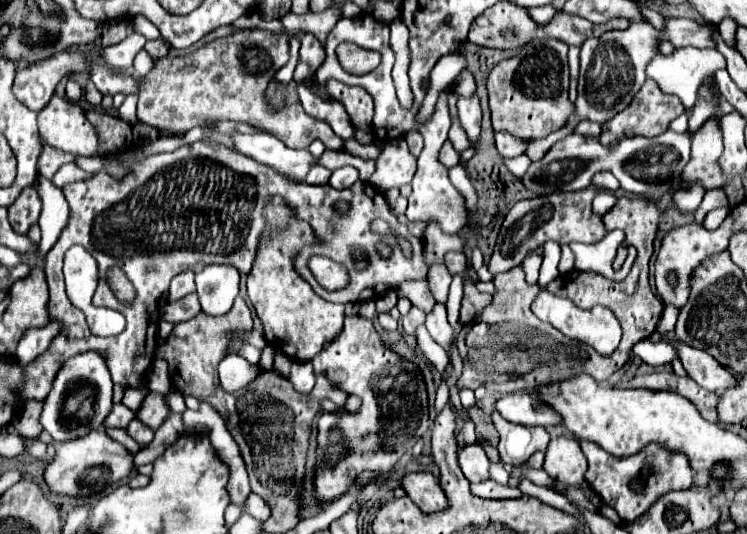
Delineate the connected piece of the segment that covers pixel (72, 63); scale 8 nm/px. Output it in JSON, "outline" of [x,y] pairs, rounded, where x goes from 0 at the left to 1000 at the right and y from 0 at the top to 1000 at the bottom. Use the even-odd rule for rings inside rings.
{"outline":[[[88,96],[72,107],[64,107],[64,114],[48,114],[46,122],[37,122],[32,129],[21,133],[21,148],[16,159],[19,182],[32,193],[43,208],[54,208],[62,189],[72,178],[75,155],[96,133],[107,133],[120,107],[107,96]]]}

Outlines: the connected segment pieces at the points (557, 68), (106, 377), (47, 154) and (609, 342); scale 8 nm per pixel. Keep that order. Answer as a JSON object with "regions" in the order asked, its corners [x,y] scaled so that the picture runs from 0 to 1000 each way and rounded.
{"regions":[[[[720,58],[720,69],[696,92],[683,110],[669,114],[653,140],[653,185],[661,245],[688,249],[699,264],[728,260],[758,234],[768,212],[768,193],[760,185],[760,96],[747,96],[747,73],[731,69]]],[[[120,657],[104,669],[94,669],[94,676],[88,676],[80,687],[70,717],[70,732],[59,747],[54,792],[72,826],[94,826],[99,818],[112,818],[115,811],[134,803],[147,766],[150,766],[150,710],[145,684],[134,669],[134,661]]],[[[56,264],[56,279],[51,290],[51,324],[62,335],[70,335],[70,328],[94,301],[102,301],[104,290],[99,287],[88,287],[83,279],[72,279],[70,272],[62,272],[62,264]]],[[[723,545],[720,556],[715,560],[712,567],[712,582],[715,590],[723,597],[723,601],[731,601],[736,605],[739,612],[744,612],[750,624],[755,624],[758,631],[763,635],[771,635],[776,642],[784,642],[790,646],[795,657],[801,657],[803,665],[817,665],[827,642],[830,642],[830,631],[833,631],[833,616],[830,616],[830,605],[825,601],[822,586],[811,575],[793,575],[793,579],[776,579],[771,571],[766,571],[763,560],[752,560],[752,556],[744,556],[734,545]]]]}

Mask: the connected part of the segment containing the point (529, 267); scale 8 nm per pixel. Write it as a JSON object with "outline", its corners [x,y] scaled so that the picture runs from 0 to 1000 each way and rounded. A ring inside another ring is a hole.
{"outline":[[[710,474],[707,481],[701,485],[697,498],[701,511],[704,511],[704,530],[715,534],[720,526],[720,504],[723,504],[723,493],[726,493],[726,481],[720,474]]]}

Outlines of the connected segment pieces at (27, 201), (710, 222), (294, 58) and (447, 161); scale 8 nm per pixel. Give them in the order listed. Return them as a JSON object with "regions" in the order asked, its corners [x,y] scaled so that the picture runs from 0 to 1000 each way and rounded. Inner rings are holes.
{"regions":[[[[35,350],[27,369],[11,388],[11,410],[21,436],[35,436],[54,406],[54,365],[46,350]]],[[[967,388],[950,395],[942,410],[941,423],[948,431],[960,429],[976,401],[977,393],[977,388]]],[[[391,73],[390,81],[390,97],[388,109],[383,122],[369,137],[369,148],[375,152],[375,155],[386,155],[388,148],[392,146],[394,131],[400,114],[400,92],[402,92],[402,75],[400,73]]],[[[597,262],[590,277],[588,301],[598,315],[604,315],[614,307],[616,290],[613,285],[610,285],[605,268],[601,262]]]]}

